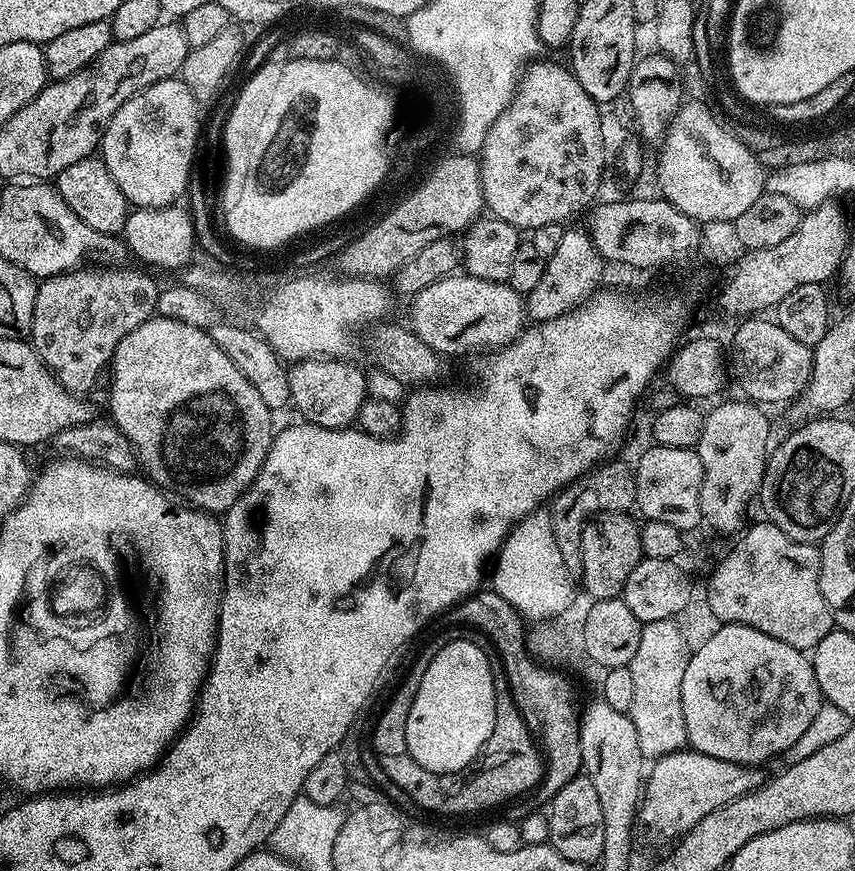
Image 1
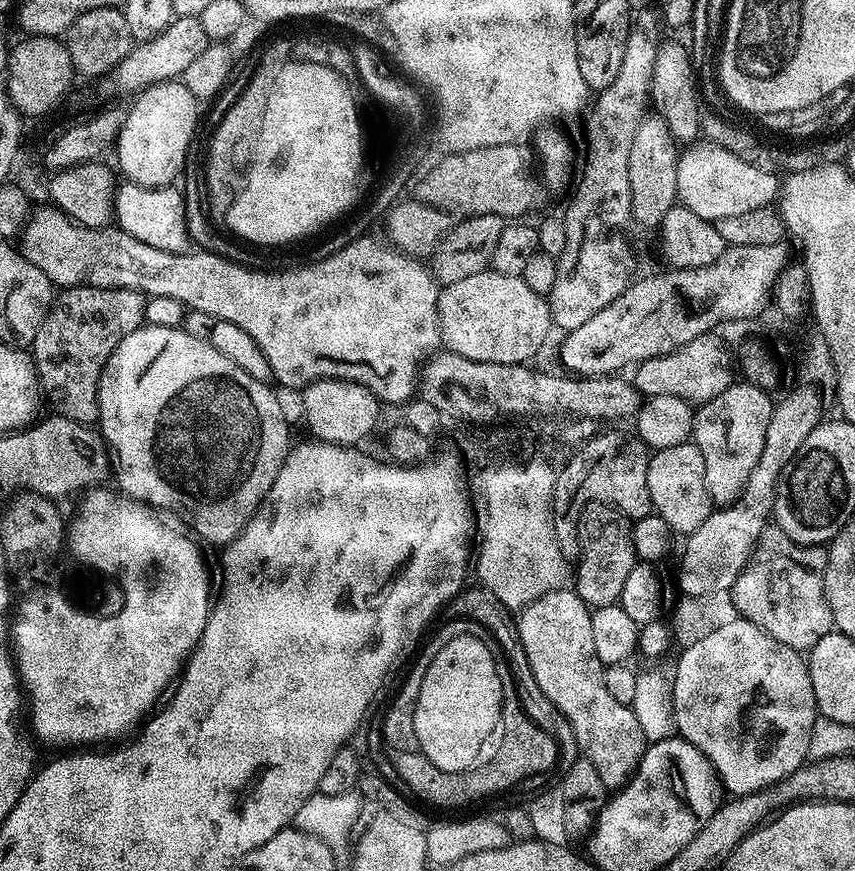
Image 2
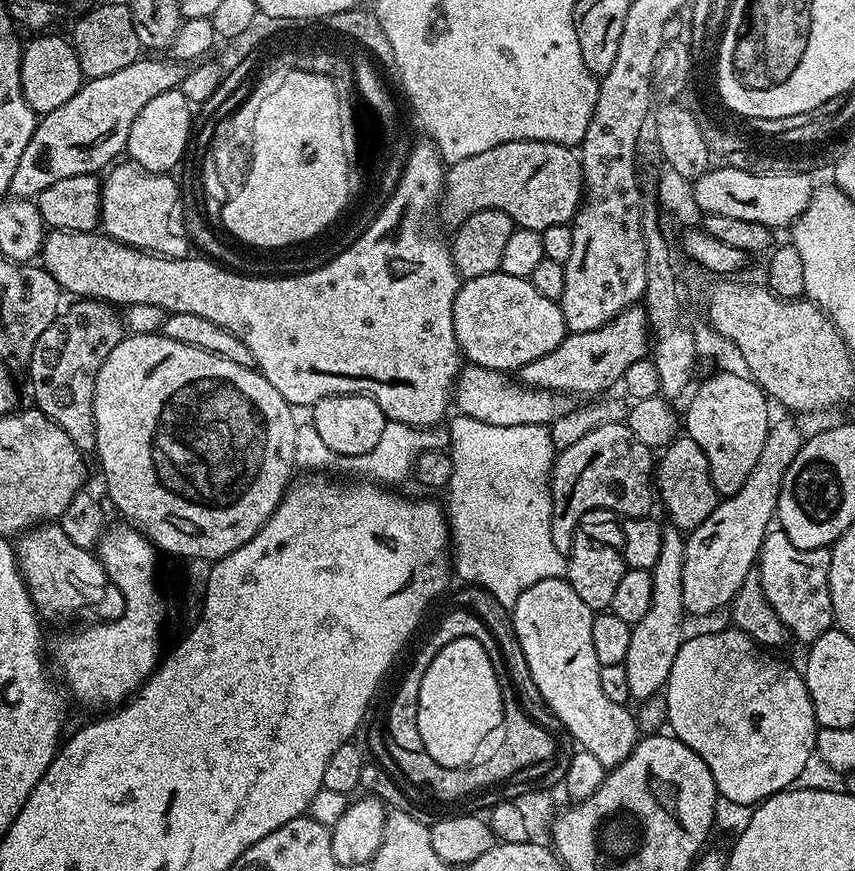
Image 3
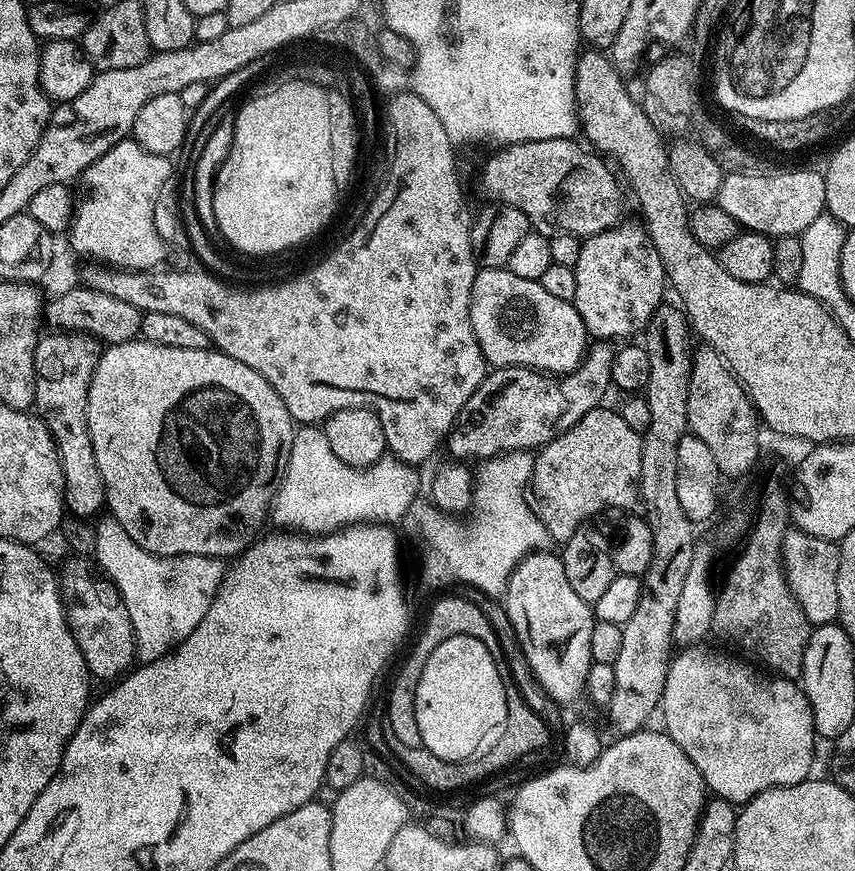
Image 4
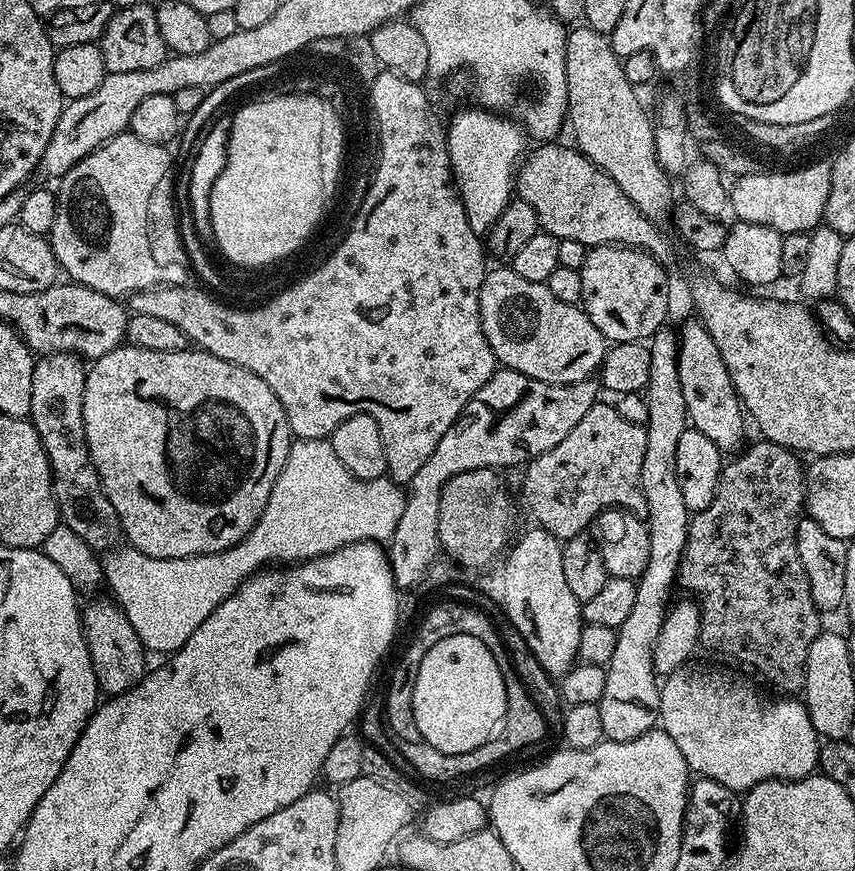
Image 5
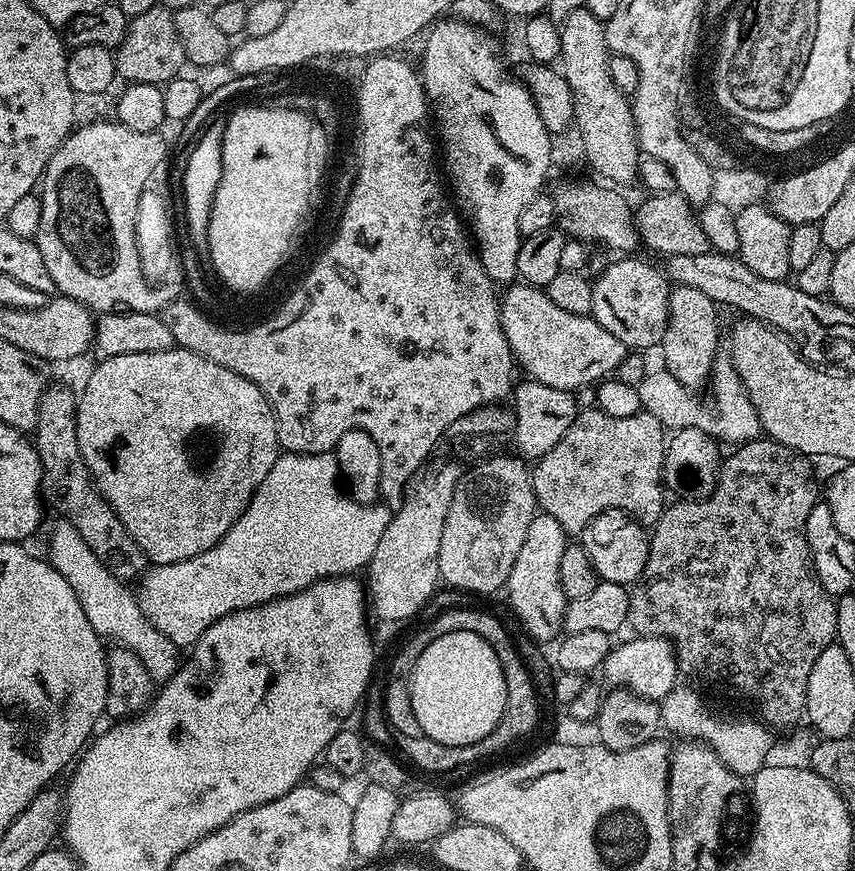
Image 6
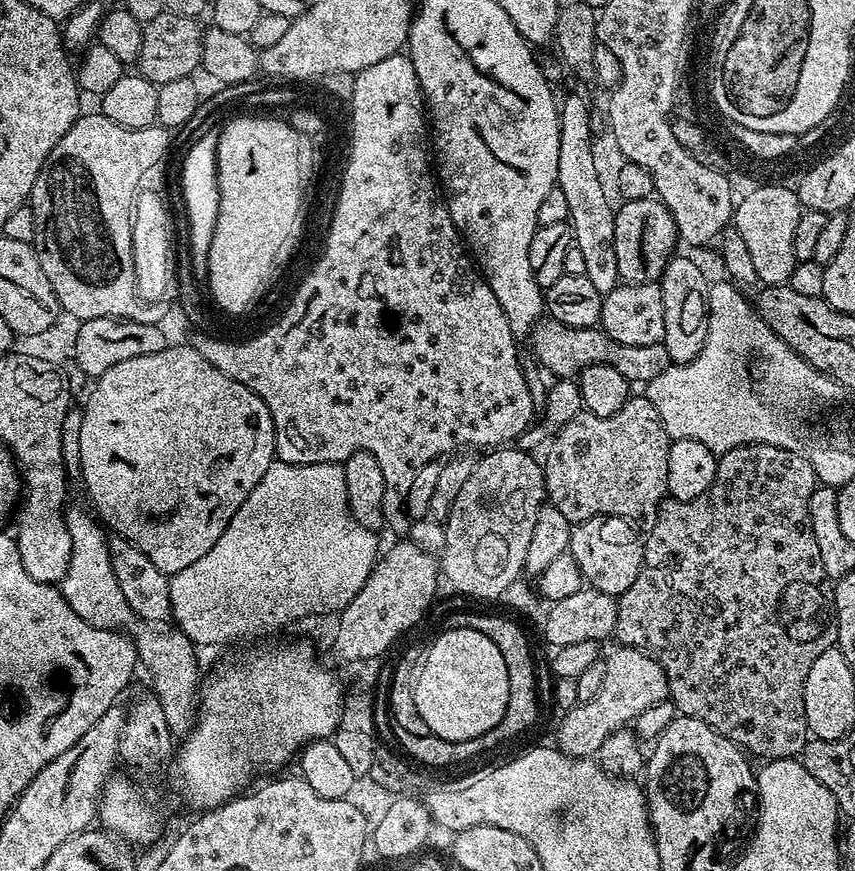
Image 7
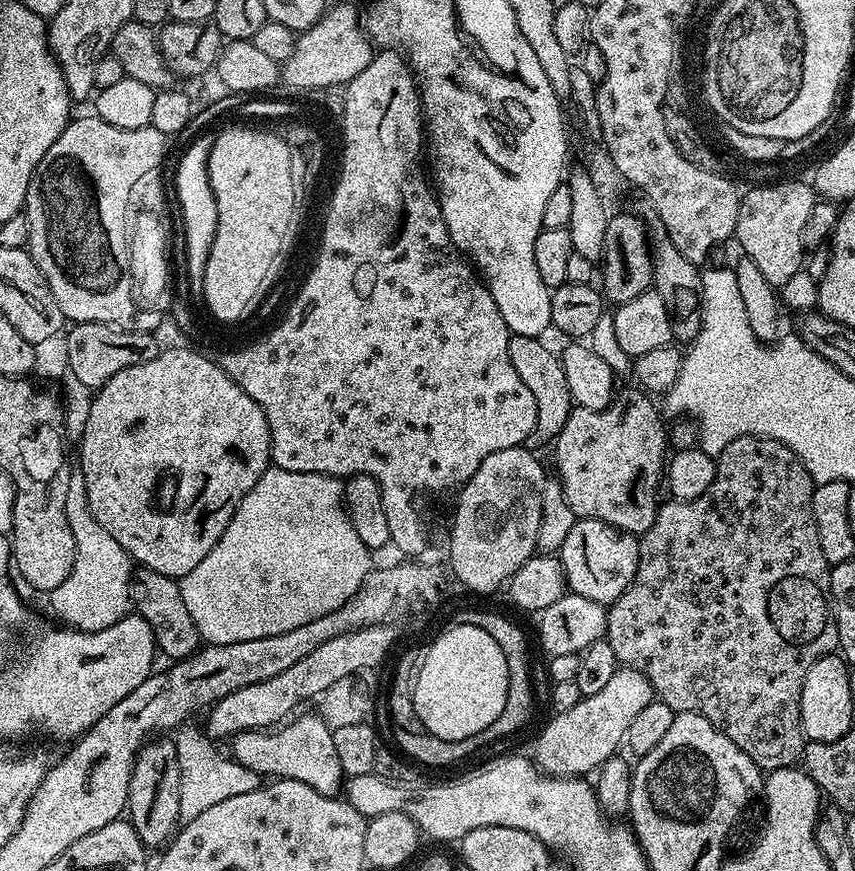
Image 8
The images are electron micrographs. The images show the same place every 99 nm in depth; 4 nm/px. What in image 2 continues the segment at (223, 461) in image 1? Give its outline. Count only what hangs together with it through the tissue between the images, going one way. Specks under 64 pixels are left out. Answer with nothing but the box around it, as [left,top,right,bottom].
[98,323,290,546]

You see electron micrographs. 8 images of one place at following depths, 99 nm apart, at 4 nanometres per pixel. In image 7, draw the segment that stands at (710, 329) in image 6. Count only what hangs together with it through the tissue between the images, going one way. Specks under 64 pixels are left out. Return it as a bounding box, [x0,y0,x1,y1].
[658,255,710,365]

